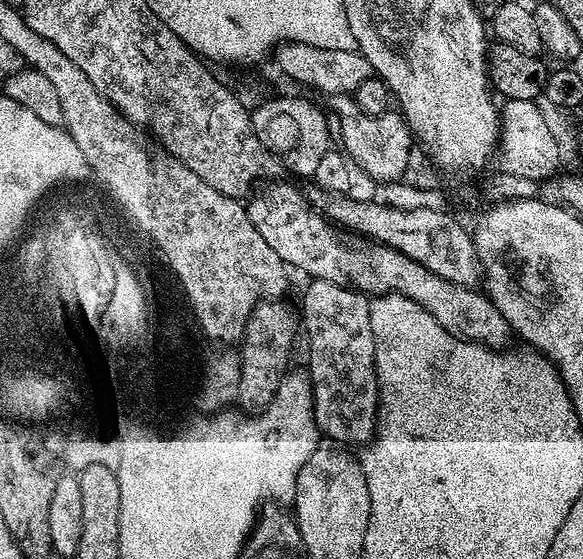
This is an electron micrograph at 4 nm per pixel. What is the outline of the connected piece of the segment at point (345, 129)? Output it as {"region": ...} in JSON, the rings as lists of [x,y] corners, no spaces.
{"region":[[[355,96],[334,97],[330,101],[331,112],[341,119],[342,135],[339,144],[343,152],[354,159],[363,171],[373,177],[377,183],[396,181],[408,169],[408,156],[414,149],[414,138],[408,130],[399,112],[389,111],[379,115],[366,115],[358,107]]]}

